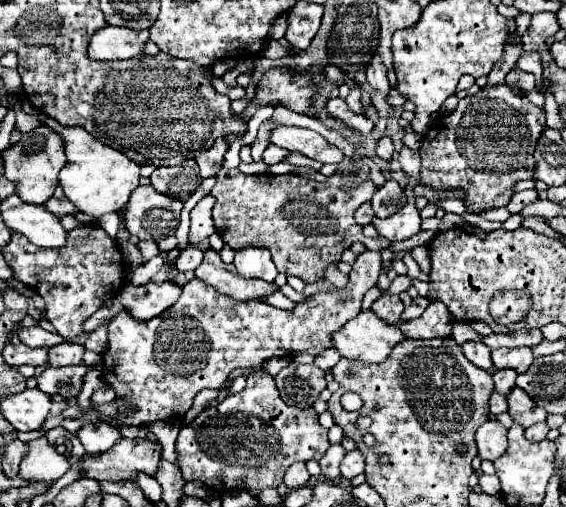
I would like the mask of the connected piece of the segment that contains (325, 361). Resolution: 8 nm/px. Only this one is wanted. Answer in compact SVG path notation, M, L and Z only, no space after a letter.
M330 348L322 351L315 357L314 363L322 370L326 371L332 369L340 360L341 355L335 348Z

